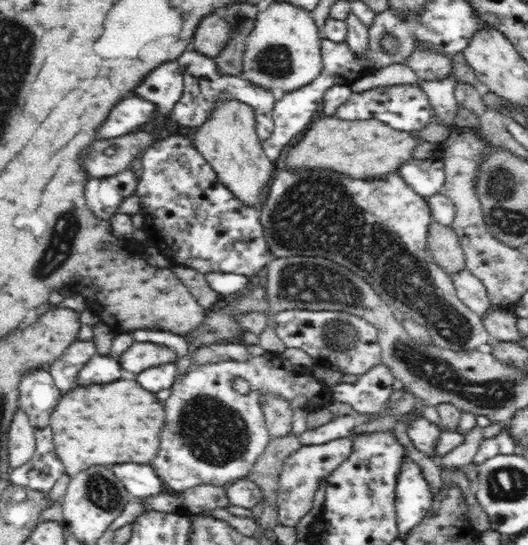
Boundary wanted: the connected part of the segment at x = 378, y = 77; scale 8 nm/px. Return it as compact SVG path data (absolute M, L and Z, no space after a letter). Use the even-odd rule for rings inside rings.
M392 63L392 65L380 67L373 74L357 79L357 82L349 87L351 92L362 93L375 87L393 85L419 85L419 79L407 64Z

